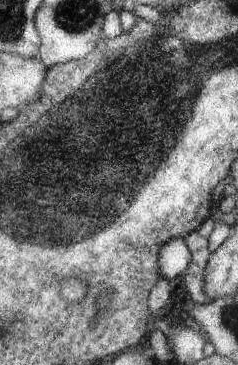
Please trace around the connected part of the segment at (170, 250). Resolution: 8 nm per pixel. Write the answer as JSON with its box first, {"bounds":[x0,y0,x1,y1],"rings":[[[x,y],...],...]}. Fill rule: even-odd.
{"bounds":[159,237,191,281],"rings":[[[183,237],[169,239],[159,249],[159,263],[161,263],[161,275],[169,281],[175,279],[179,273],[187,269],[191,261],[191,251],[185,245]]]}

